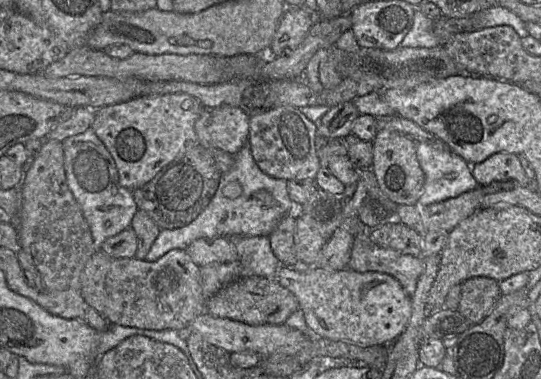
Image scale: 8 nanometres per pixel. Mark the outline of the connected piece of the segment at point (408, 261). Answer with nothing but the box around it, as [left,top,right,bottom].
[348,234,424,297]

